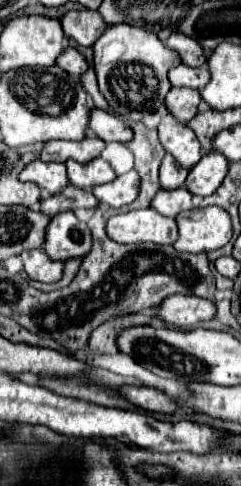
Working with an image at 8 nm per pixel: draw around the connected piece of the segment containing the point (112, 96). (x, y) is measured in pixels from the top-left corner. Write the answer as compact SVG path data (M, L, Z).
M126 22L110 24L94 42L92 52L100 92L116 114L128 120L142 120L144 114L150 114L164 104L164 96L170 90L166 74L170 68L178 66L180 60L178 54L166 48L166 44L156 34Z

